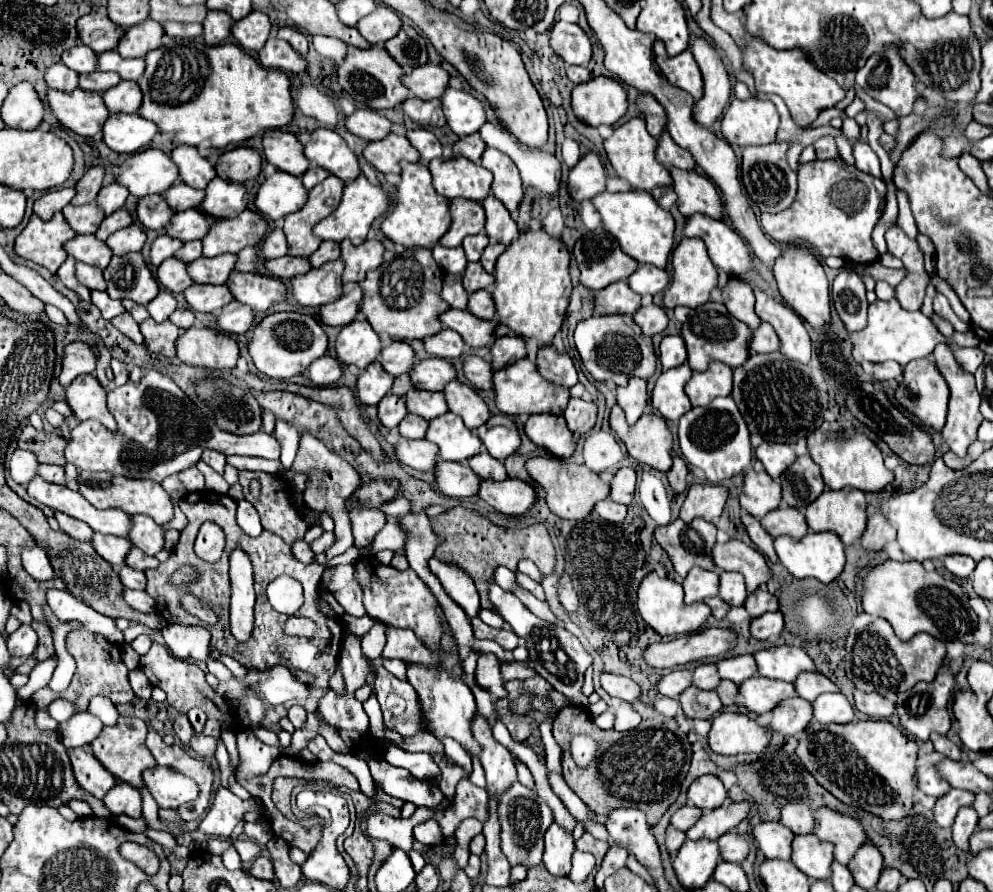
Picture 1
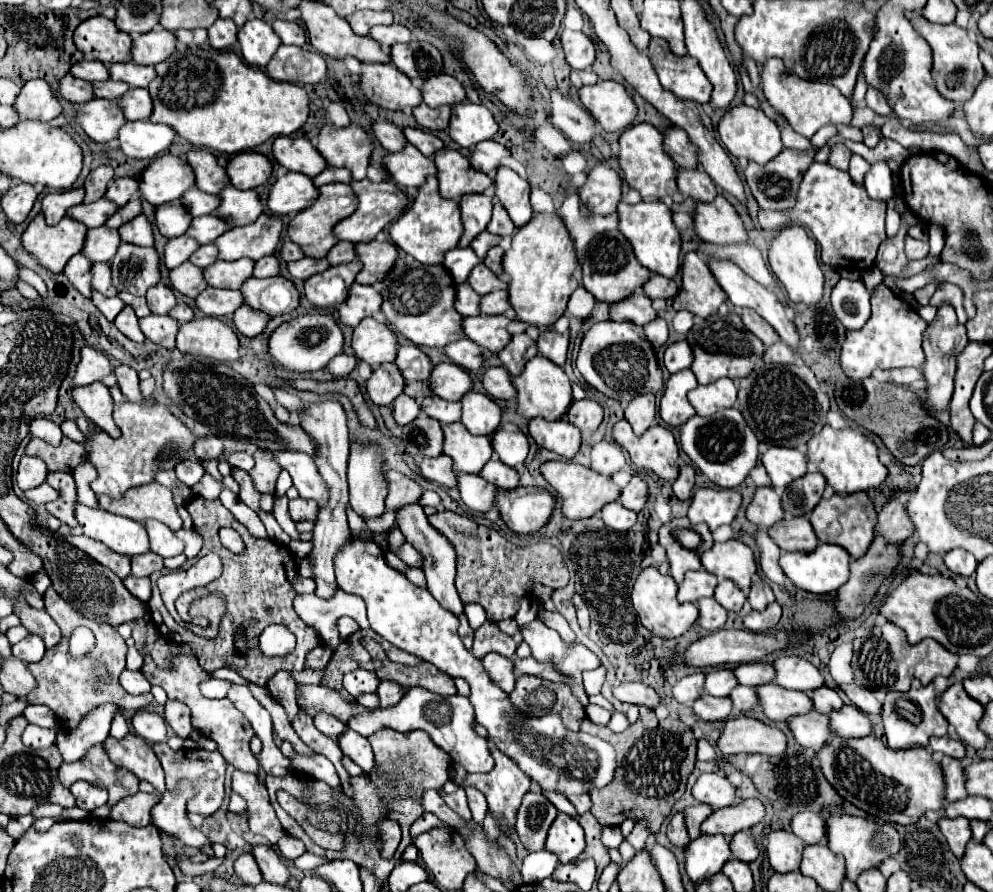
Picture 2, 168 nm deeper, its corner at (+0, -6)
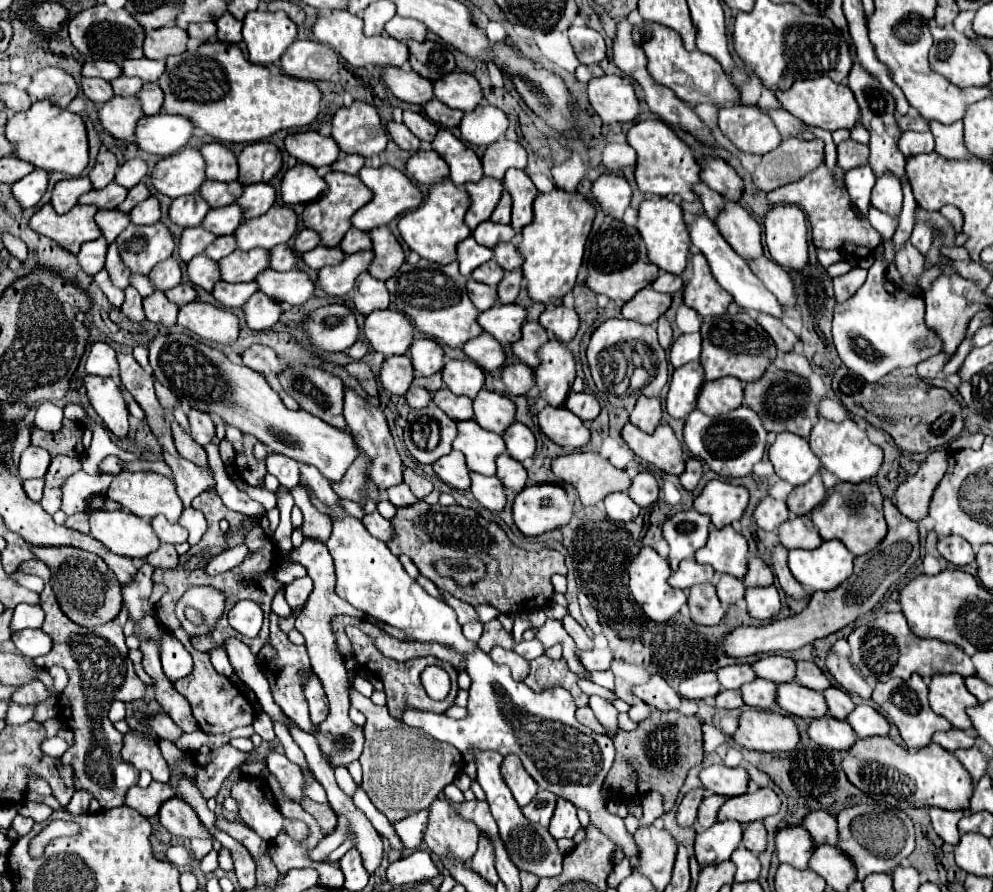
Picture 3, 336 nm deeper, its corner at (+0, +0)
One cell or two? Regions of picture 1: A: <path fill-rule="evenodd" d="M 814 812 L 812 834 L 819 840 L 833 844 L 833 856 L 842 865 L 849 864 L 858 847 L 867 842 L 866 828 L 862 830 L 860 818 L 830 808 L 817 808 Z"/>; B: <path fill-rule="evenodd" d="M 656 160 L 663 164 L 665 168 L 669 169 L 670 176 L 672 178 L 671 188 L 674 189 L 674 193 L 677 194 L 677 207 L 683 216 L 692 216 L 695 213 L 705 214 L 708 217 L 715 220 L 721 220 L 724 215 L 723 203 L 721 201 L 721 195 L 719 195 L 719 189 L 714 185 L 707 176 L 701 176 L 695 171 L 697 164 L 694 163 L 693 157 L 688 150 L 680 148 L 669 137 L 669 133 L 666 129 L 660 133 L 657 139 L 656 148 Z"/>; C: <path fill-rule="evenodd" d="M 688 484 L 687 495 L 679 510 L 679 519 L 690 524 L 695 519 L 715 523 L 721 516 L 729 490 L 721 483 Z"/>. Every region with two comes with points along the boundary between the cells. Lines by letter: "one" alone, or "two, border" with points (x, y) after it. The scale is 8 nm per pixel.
A: one
B: two, border (668, 168), (680, 167), (694, 171)
C: one

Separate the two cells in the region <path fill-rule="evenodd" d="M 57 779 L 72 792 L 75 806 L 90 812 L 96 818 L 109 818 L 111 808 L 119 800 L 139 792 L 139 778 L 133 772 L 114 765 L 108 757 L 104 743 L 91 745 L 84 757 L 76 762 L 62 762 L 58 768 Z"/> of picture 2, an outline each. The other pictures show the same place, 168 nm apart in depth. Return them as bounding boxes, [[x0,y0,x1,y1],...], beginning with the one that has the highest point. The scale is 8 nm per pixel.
[[57,743,139,818],[69,781,109,813]]

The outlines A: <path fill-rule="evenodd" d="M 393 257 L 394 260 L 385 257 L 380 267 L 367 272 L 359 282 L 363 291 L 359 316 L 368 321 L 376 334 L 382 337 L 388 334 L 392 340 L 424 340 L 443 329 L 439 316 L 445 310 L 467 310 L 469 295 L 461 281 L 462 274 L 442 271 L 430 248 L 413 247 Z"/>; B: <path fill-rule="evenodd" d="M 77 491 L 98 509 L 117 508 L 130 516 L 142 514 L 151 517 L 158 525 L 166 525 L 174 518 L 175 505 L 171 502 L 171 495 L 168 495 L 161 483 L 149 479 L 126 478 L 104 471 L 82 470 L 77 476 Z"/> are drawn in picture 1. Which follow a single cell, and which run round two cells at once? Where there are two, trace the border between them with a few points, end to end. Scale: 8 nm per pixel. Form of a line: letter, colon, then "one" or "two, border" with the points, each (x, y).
A: two, border (446, 274), (442, 278), (439, 295), (449, 308)
B: one

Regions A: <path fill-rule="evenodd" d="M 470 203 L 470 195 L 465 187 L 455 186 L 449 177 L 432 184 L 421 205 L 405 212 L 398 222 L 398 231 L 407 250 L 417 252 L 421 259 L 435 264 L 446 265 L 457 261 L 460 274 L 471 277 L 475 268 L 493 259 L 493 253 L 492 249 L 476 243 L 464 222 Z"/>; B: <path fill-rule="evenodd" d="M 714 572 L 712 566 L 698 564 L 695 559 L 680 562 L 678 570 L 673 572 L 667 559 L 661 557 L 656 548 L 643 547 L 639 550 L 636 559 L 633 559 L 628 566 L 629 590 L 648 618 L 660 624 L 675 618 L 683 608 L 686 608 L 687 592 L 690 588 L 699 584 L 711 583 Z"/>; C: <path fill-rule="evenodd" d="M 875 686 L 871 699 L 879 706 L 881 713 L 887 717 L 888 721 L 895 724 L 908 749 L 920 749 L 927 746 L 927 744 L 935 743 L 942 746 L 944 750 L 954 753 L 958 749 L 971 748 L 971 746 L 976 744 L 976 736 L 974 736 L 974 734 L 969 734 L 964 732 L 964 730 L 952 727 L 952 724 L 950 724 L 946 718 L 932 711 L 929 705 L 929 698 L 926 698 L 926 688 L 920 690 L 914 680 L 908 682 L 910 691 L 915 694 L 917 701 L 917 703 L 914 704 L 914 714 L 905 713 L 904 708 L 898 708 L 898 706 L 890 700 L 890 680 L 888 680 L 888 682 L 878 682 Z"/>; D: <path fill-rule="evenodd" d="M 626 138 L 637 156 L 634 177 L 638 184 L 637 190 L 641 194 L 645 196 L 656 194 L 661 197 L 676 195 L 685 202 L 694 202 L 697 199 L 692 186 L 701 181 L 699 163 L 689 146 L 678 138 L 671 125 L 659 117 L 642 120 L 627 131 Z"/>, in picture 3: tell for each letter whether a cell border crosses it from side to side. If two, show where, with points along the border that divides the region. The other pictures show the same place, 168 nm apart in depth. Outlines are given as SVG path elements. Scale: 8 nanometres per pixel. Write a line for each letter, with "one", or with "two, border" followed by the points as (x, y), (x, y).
A: two, border (470, 235), (462, 239), (455, 246), (456, 260)
B: two, border (673, 572), (667, 578), (667, 581), (673, 587), (686, 592)
C: two, border (952, 728), (937, 731), (930, 738), (931, 742)
D: one

